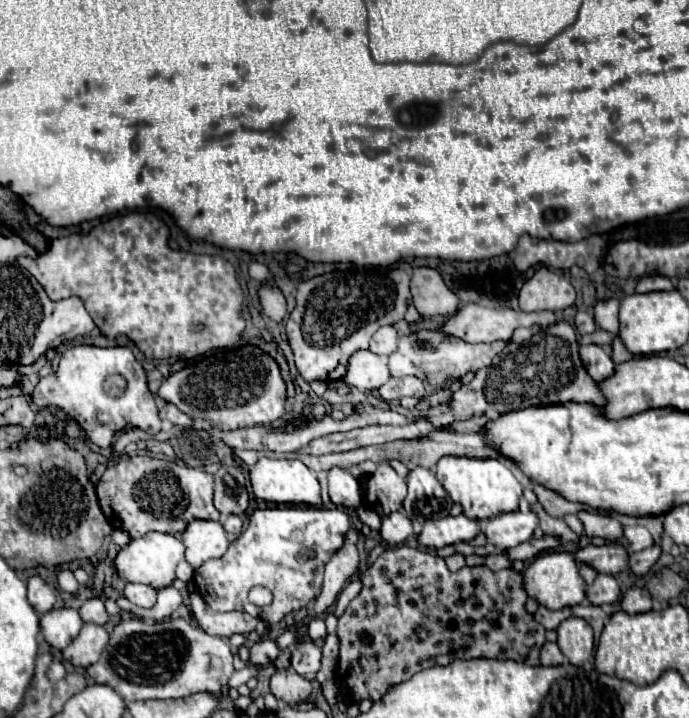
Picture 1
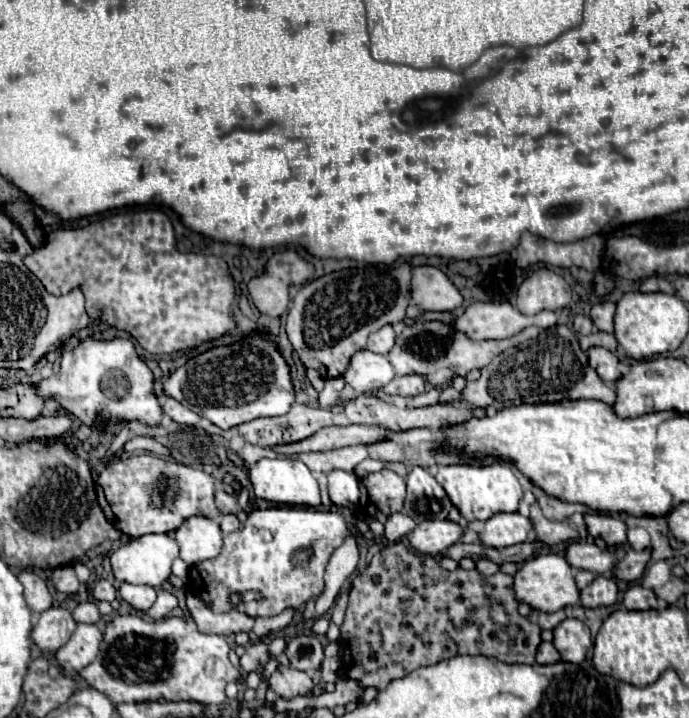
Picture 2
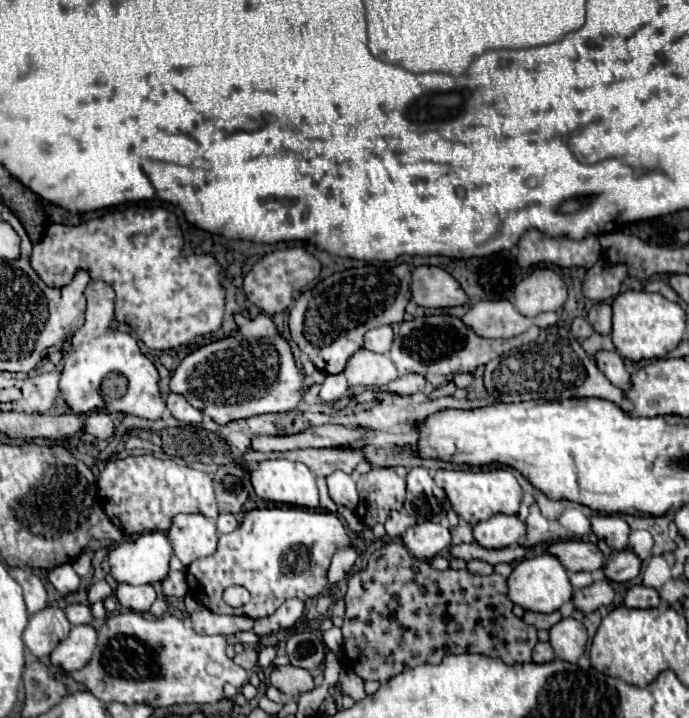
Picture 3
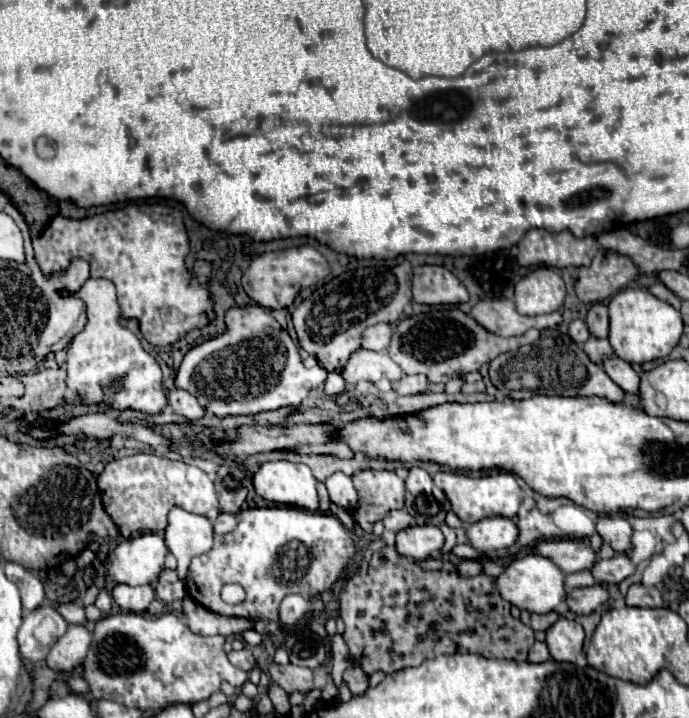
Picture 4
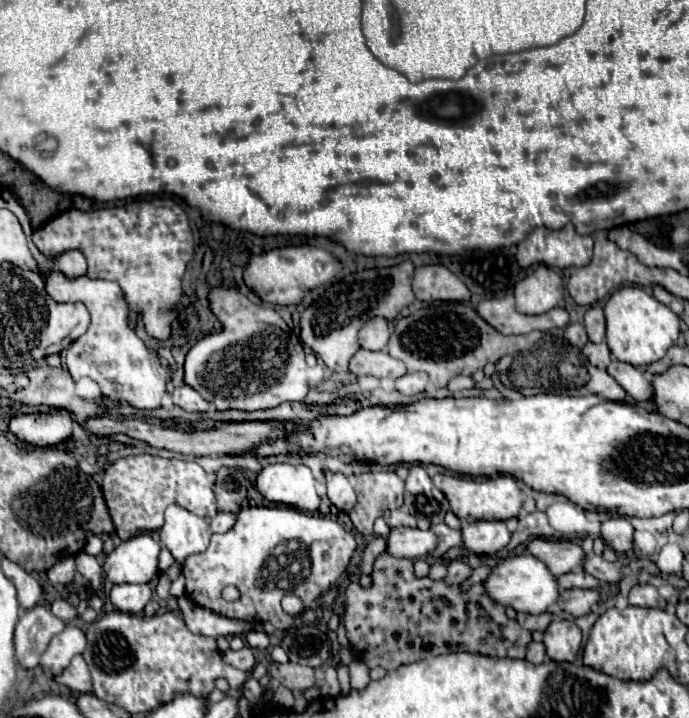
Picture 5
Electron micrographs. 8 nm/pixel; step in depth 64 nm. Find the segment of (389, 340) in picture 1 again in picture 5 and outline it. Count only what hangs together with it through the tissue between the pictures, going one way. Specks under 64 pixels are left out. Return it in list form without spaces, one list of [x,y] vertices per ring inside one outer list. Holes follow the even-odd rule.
[[[370,320],[360,330],[360,346],[366,350],[386,350],[386,344],[390,340],[390,326],[386,320]]]

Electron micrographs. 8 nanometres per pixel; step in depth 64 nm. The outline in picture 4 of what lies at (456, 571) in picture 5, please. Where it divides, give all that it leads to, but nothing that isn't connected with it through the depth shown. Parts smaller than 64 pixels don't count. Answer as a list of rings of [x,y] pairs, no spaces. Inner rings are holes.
[[[460,560],[458,562],[458,572],[462,576],[478,576],[478,574],[484,572],[484,566],[478,560]]]

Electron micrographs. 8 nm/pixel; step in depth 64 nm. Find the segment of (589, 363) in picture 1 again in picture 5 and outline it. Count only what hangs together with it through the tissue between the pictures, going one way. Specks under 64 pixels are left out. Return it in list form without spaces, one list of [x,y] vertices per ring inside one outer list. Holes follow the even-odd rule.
[[[612,362],[608,366],[608,374],[634,398],[634,400],[650,400],[652,384],[644,378],[644,374],[626,362]]]

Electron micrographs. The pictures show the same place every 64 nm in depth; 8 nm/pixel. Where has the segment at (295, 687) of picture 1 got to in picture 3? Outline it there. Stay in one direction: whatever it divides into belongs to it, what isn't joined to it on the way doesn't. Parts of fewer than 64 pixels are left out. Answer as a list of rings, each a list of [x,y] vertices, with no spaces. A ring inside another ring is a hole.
[[[290,664],[274,668],[270,676],[270,684],[290,698],[298,698],[302,692],[310,692],[314,688],[314,680],[310,672]]]

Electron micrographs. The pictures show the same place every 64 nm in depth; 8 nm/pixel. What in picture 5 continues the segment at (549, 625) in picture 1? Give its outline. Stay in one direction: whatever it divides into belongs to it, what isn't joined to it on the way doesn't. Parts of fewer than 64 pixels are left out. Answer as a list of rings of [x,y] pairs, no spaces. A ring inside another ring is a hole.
[[[520,612],[516,620],[518,620],[520,626],[528,628],[530,632],[534,632],[534,630],[544,632],[544,630],[548,628],[548,624],[552,622],[552,614],[546,612],[546,614],[538,614],[538,616],[534,616],[534,614],[524,614],[524,612]]]

